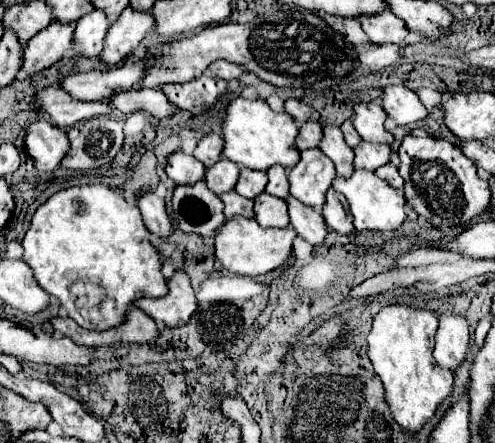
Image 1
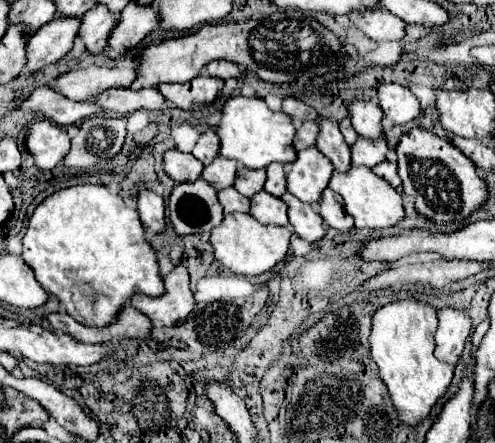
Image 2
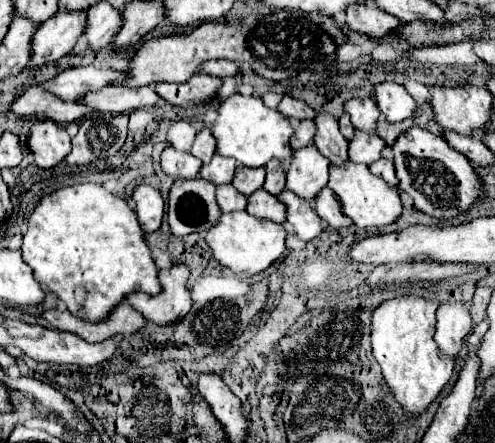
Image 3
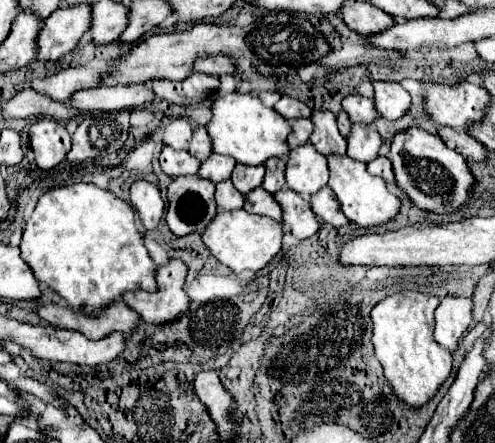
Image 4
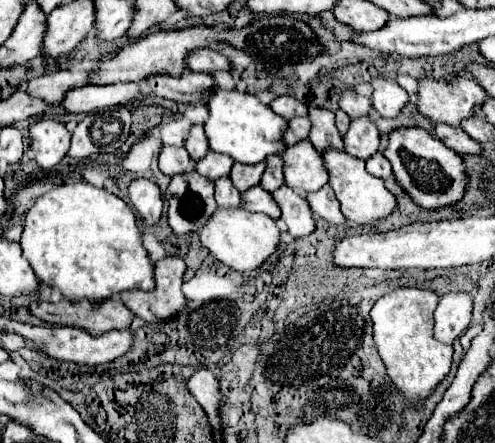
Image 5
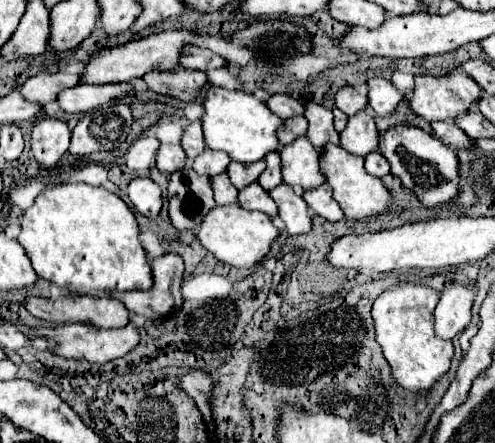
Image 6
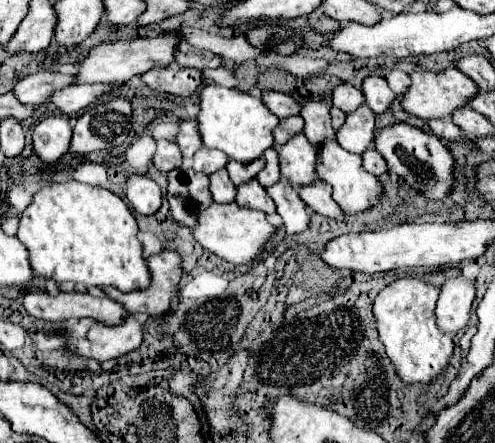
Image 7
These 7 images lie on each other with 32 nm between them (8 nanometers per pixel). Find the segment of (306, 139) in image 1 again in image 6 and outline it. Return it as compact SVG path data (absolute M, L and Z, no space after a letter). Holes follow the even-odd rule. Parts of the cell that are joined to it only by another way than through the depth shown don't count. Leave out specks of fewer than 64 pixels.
M294 116L294 118L288 118L284 122L284 128L280 128L280 144L290 144L294 142L296 138L304 136L308 130L308 120L304 116Z

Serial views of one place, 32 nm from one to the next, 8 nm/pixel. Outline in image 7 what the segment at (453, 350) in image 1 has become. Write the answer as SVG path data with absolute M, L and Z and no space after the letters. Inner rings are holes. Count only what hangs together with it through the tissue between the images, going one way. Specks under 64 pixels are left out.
M448 278L436 304L436 324L444 334L456 334L470 320L470 308L476 296L474 282L468 278Z

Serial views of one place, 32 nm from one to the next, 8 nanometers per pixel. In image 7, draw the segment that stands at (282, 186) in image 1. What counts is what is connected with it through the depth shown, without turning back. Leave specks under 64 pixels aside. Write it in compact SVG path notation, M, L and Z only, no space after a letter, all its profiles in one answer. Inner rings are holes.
M270 148L268 152L264 152L264 158L266 158L266 168L260 172L258 182L260 182L264 188L270 188L270 186L274 186L274 184L280 180L278 152L276 152L274 148Z

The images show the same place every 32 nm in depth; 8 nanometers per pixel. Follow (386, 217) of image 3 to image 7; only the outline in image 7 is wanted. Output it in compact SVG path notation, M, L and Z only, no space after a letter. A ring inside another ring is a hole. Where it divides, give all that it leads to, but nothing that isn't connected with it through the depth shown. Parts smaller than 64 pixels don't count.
M326 140L320 146L320 150L318 150L318 172L320 172L320 178L334 188L332 196L340 204L344 214L350 214L350 216L362 214L362 212L378 206L382 202L382 198L384 198L384 188L382 188L380 180L376 176L368 174L362 168L362 156L346 152L334 140Z

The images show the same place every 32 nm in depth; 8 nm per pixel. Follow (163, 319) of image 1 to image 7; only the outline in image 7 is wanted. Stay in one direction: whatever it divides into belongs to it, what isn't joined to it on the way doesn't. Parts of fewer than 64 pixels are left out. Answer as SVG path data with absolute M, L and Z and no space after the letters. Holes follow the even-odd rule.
M164 250L156 256L150 256L148 268L152 274L152 284L146 290L124 294L116 288L104 288L110 298L120 300L120 304L128 308L128 314L144 312L148 316L162 316L178 302L178 284L184 274L180 254L174 250Z

